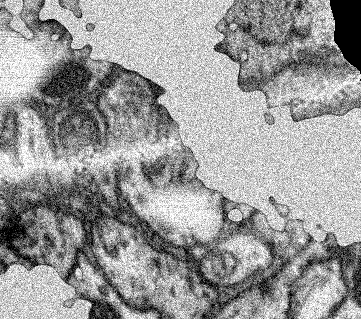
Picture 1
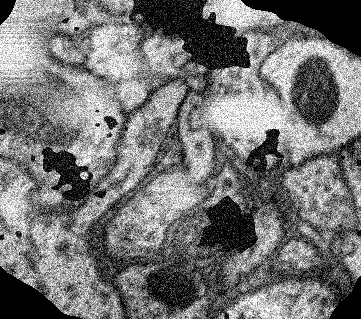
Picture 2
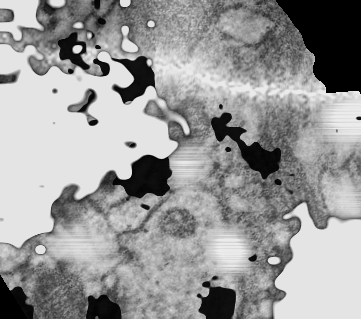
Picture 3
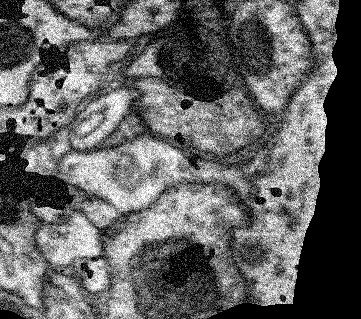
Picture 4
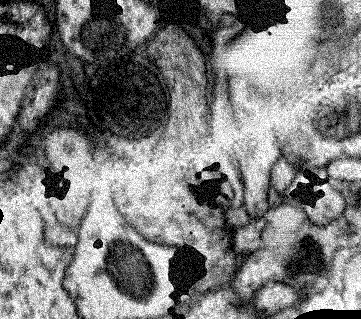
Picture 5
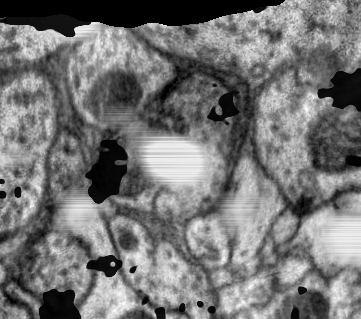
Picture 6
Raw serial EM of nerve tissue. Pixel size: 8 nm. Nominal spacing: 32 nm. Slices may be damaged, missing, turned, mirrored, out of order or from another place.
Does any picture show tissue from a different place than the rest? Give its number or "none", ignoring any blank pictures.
3

